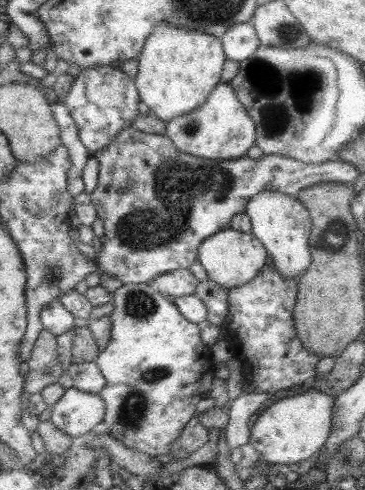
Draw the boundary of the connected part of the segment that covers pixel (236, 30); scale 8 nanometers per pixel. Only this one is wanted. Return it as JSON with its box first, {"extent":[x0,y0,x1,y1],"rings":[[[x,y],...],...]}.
{"extent":[221,22,261,62],"rings":[[[251,22],[235,24],[221,38],[227,58],[238,62],[250,58],[261,47],[258,32]]]}

